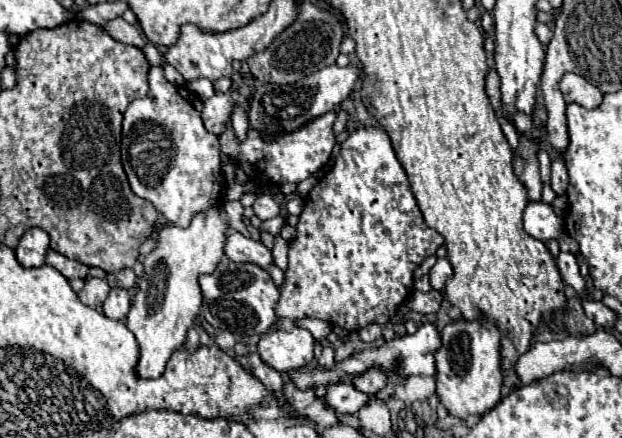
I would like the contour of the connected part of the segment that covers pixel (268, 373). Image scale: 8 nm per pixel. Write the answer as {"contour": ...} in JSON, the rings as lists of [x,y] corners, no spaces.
{"contour":[[[250,353],[250,355],[248,355],[248,361],[254,365],[254,377],[256,377],[270,393],[274,393],[274,397],[282,399],[282,395],[284,395],[284,393],[282,393],[284,381],[280,379],[280,373],[278,373],[276,369],[268,367],[268,365],[260,359],[258,353]]]}

